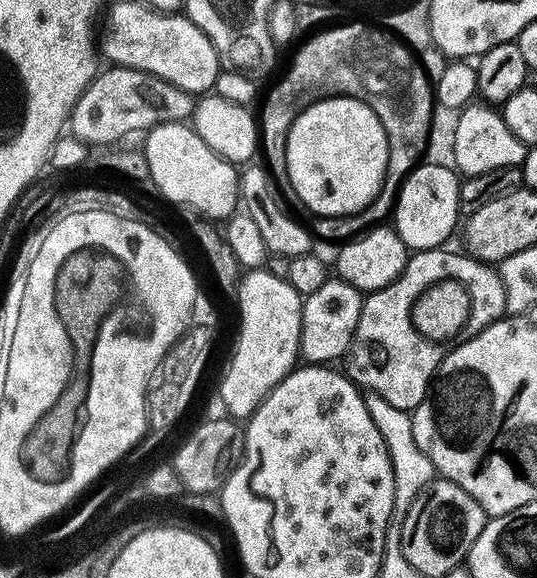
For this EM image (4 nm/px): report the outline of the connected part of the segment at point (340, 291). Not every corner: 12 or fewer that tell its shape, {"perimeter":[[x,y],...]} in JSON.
{"perimeter":[[337,278],[302,301],[298,354],[330,366],[350,351],[363,293]]}

